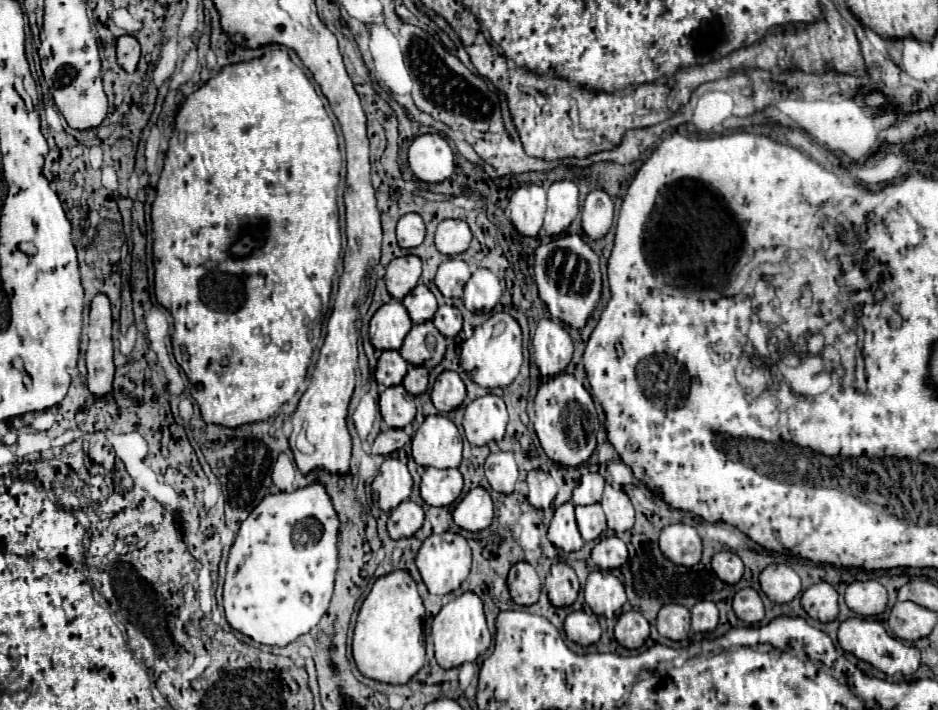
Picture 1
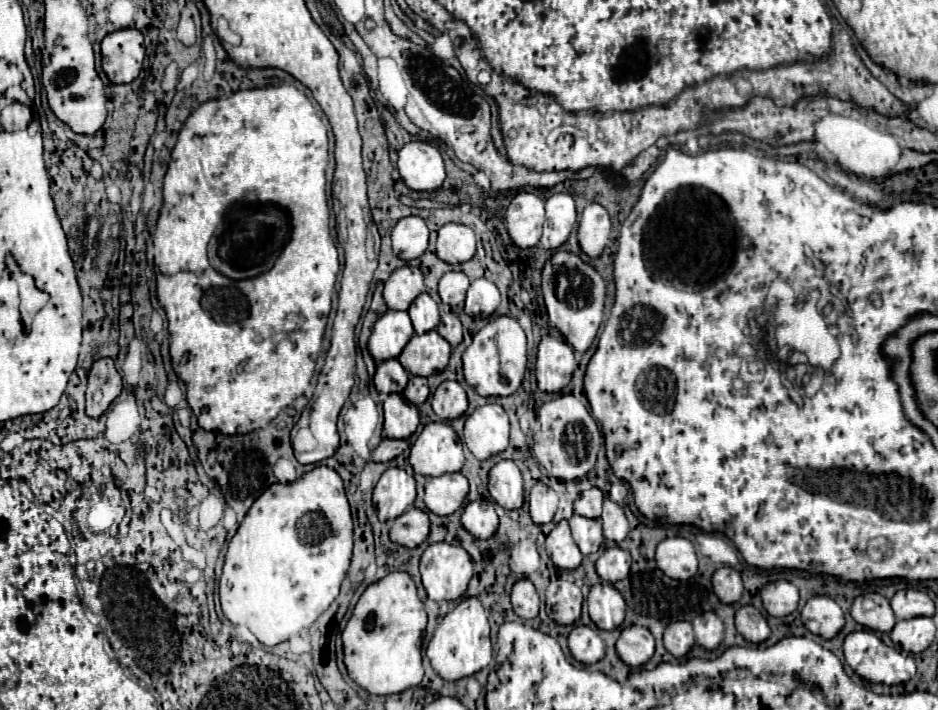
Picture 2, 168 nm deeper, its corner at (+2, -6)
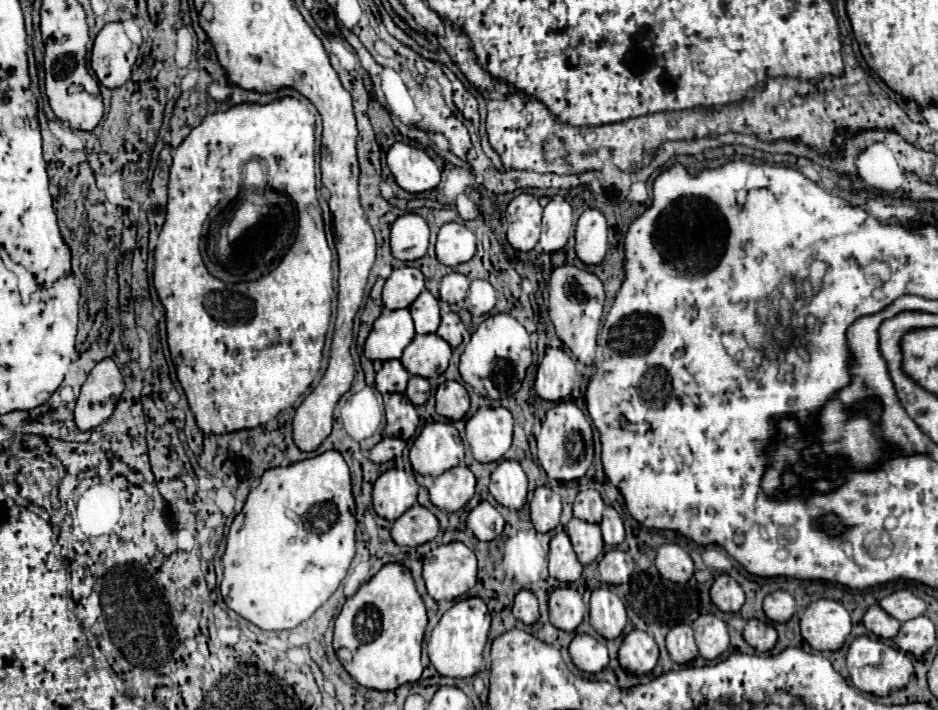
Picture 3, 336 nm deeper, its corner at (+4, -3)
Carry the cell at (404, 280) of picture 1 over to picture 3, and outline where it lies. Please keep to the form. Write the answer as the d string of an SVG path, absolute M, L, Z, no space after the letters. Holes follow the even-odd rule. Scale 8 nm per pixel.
M400 267L394 269L392 275L384 283L382 301L388 309L410 307L412 301L424 289L424 275L416 267Z

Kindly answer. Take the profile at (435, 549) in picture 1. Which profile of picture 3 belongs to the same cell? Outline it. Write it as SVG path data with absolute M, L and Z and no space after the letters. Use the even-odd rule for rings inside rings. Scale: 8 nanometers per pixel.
M464 543L436 545L424 555L422 577L432 599L452 601L476 585L476 555Z

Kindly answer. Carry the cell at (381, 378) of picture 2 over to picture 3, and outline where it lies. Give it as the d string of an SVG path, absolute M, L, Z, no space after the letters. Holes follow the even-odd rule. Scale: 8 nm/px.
M384 361L382 369L376 373L376 389L384 393L404 393L410 373L400 361Z

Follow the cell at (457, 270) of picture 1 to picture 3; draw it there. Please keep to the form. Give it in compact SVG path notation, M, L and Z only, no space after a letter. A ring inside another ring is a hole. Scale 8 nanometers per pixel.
M448 273L440 281L440 299L446 303L458 303L466 297L470 287L470 279L462 273Z

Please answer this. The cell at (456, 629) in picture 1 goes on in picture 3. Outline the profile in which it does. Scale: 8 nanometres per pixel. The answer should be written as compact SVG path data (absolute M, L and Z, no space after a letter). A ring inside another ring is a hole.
M468 597L450 607L432 629L426 651L434 669L444 677L472 677L484 671L484 645L490 629L490 613L480 597Z

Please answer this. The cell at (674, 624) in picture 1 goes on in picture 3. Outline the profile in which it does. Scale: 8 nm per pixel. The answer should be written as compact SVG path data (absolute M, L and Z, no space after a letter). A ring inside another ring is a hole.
M676 625L666 635L666 649L676 663L690 663L698 655L694 631L690 625Z

